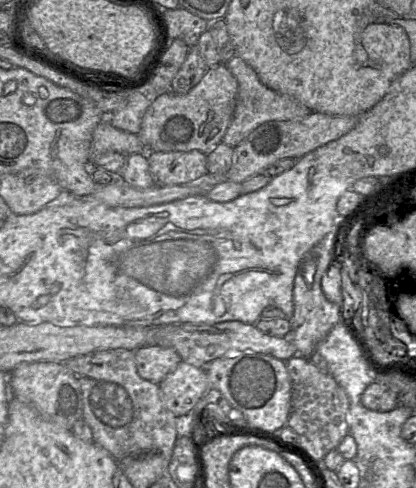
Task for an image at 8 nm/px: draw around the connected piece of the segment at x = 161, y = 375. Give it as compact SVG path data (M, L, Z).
M143 346L135 351L135 362L140 377L158 385L181 361L181 356L170 347Z

